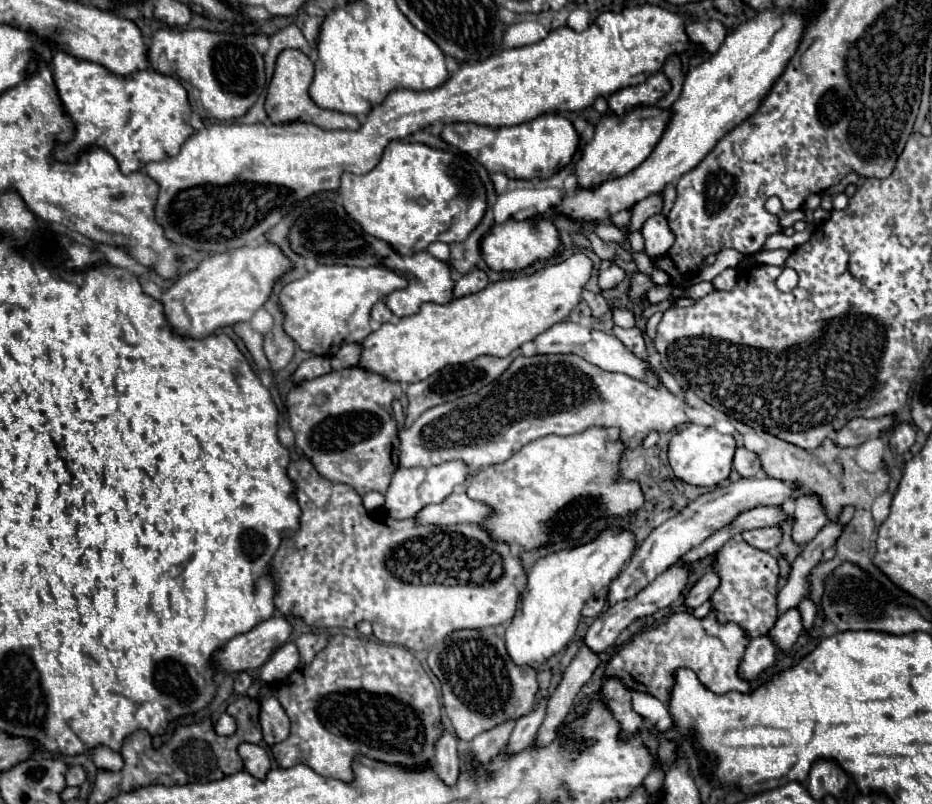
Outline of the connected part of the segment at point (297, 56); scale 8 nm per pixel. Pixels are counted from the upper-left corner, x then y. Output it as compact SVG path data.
M286 49L282 51L282 55L278 55L276 59L276 69L272 75L272 81L268 85L266 91L266 101L264 101L264 109L270 117L272 123L288 123L288 121L306 121L306 123L314 123L320 129L358 129L360 121L354 115L346 115L346 113L338 113L338 111L328 111L318 107L310 95L308 95L308 87L310 81L314 77L314 63L298 49Z

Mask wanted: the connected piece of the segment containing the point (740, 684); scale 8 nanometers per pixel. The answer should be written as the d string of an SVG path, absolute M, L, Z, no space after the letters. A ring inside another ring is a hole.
M676 613L668 617L662 625L654 629L644 629L632 637L632 641L622 647L616 657L608 663L606 675L618 677L632 691L644 691L658 697L662 703L670 701L670 693L674 687L674 673L680 667L692 669L700 683L716 695L724 695L730 691L748 693L750 683L742 681L736 673L744 649L748 645L748 635L734 623L720 625L716 621L716 613L708 613L704 619L696 619L690 613Z

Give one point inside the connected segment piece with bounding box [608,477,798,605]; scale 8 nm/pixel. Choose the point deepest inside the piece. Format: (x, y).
(688, 527)

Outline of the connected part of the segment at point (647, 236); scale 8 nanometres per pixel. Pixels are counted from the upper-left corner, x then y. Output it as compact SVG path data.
M664 215L650 217L640 231L642 231L644 241L646 241L646 255L650 255L650 257L666 255L666 251L674 243L674 233L670 231Z

